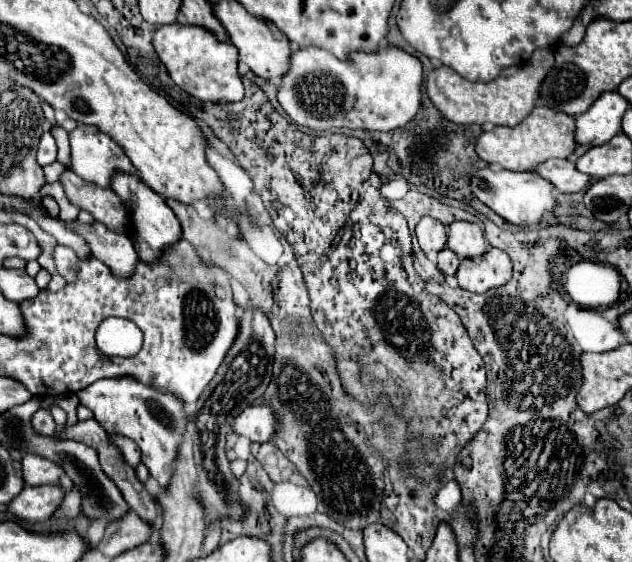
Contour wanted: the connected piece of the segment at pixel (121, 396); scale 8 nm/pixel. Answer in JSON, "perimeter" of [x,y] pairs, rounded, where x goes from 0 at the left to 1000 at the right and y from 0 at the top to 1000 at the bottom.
{"perimeter":[[[210,669],[166,673],[147,680],[134,694],[125,694],[122,705],[125,715],[147,733],[150,747],[160,751],[172,772],[198,776],[217,786],[226,808],[226,826],[261,872],[277,840],[283,794],[290,790],[290,776],[296,769],[296,733],[290,712],[277,701],[248,694],[239,683],[226,683]]]}

